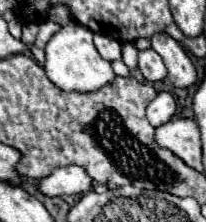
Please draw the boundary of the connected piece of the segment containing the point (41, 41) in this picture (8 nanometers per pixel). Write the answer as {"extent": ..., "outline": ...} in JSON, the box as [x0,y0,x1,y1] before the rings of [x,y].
{"extent":[35,20,61,49],"outline":[[[51,20],[39,24],[39,31],[35,40],[35,45],[44,49],[51,37],[59,31],[61,26]]]}

